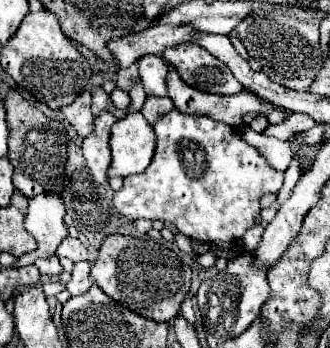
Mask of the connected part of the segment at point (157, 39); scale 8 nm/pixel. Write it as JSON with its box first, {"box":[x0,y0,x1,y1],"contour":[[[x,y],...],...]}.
{"box":[107,24,191,70],"contour":[[[159,24],[137,34],[127,34],[123,38],[109,40],[107,48],[115,58],[117,70],[125,70],[133,62],[137,62],[143,54],[161,56],[161,52],[167,46],[177,46],[179,42],[187,42],[187,34],[191,34],[191,30],[187,30],[185,26],[171,28],[171,26]]]}

